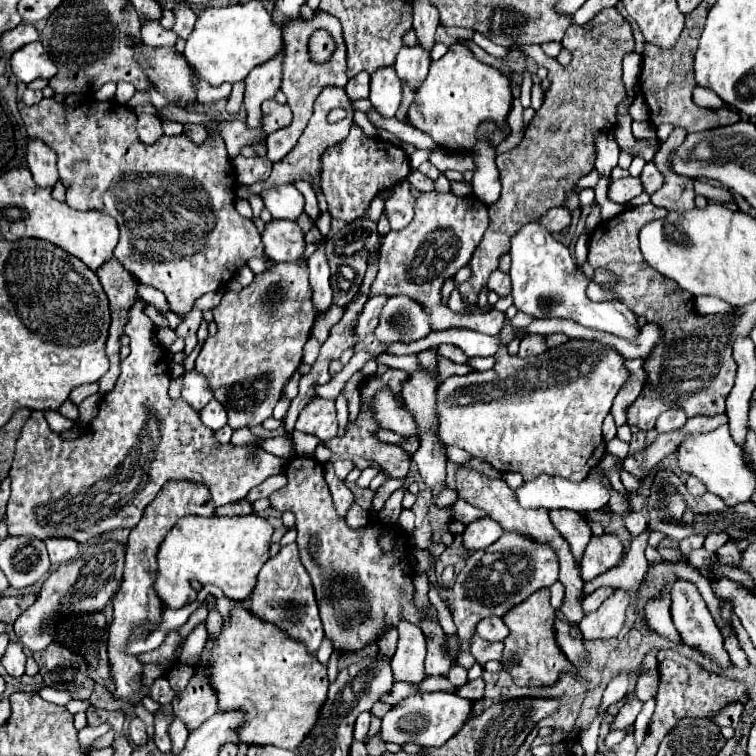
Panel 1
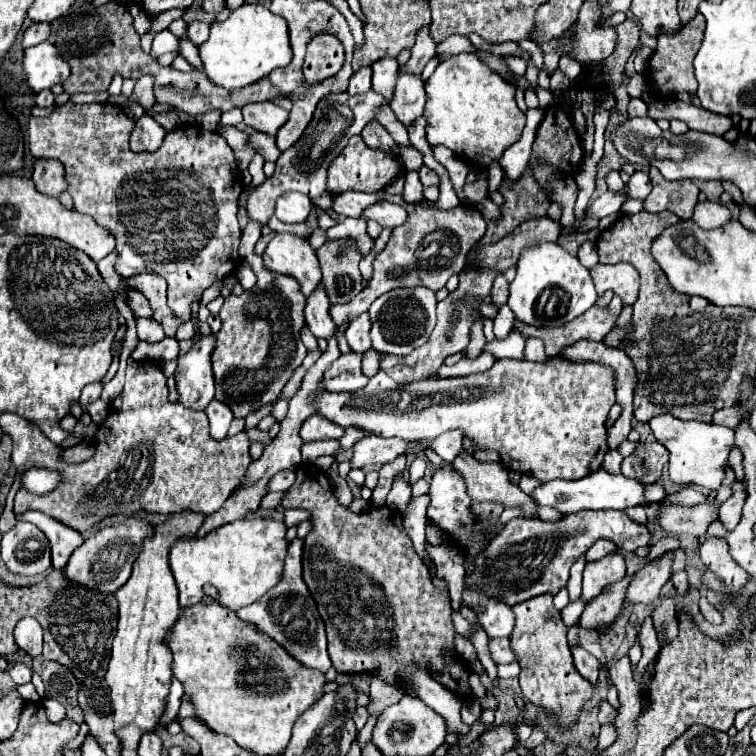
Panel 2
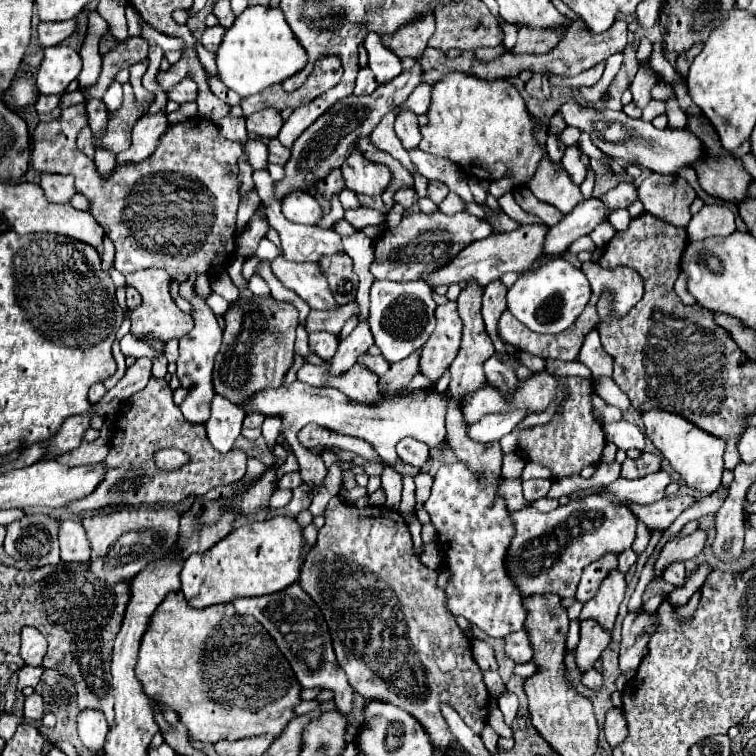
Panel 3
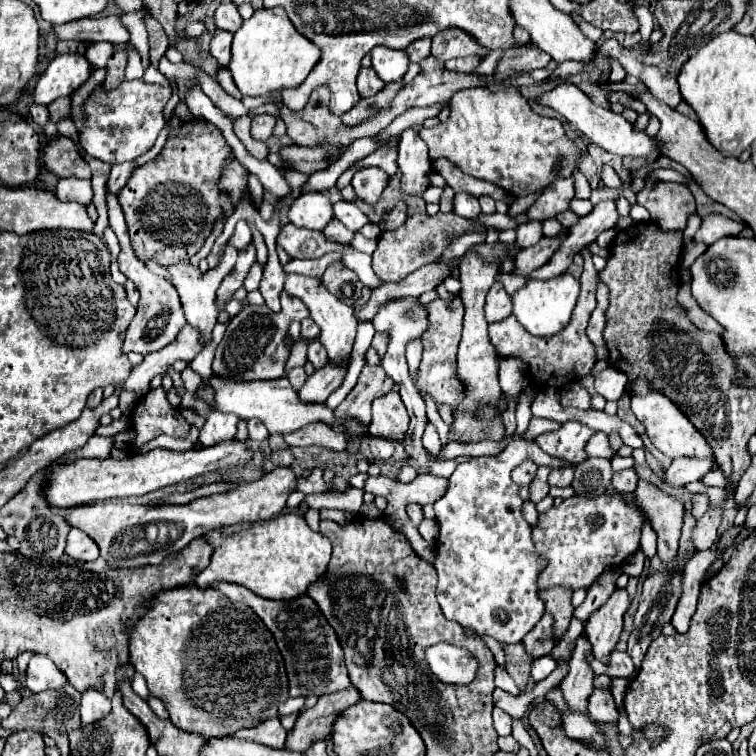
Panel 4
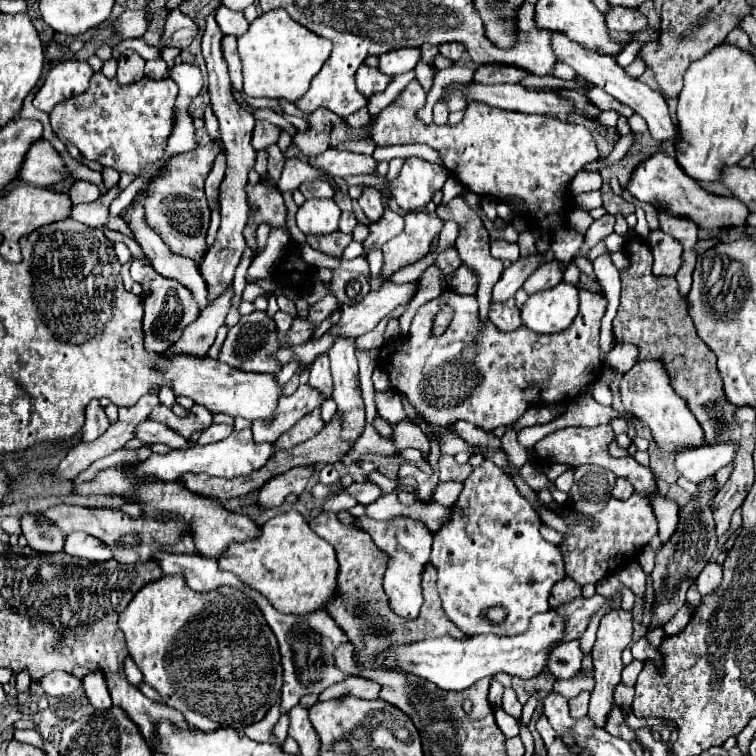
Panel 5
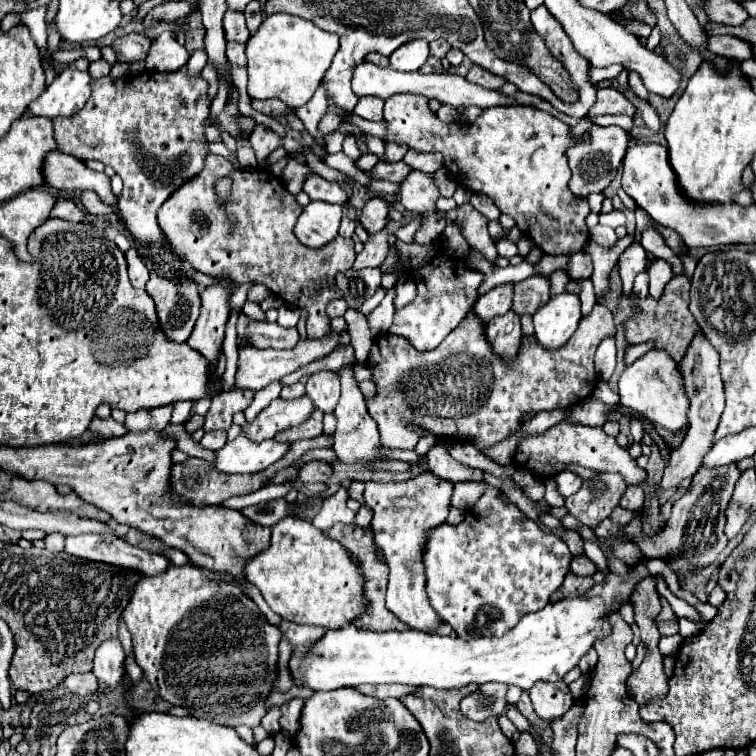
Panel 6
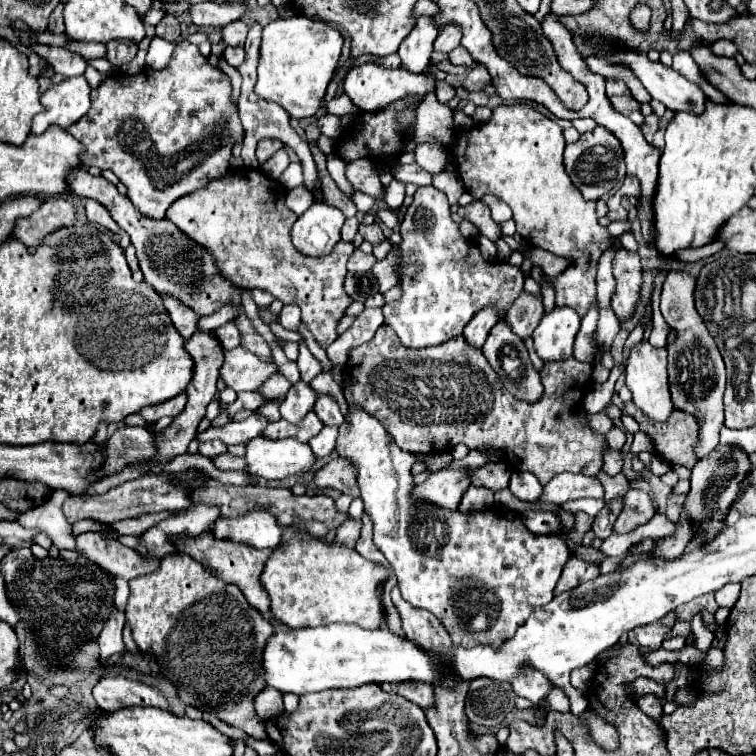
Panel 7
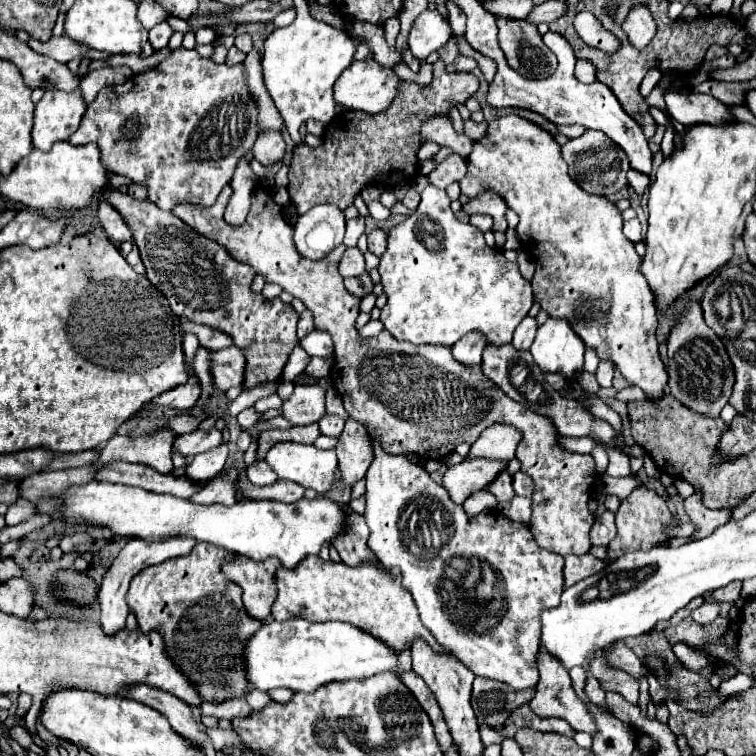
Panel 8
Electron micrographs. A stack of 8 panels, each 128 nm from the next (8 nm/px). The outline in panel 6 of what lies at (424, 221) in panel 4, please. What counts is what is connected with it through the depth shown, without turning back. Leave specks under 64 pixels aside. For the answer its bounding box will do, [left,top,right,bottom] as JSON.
[396,216,420,244]

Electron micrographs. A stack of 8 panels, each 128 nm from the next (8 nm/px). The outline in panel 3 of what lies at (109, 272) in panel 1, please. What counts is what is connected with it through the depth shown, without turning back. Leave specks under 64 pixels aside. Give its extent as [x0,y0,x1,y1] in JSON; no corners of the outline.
[102,236,114,272]

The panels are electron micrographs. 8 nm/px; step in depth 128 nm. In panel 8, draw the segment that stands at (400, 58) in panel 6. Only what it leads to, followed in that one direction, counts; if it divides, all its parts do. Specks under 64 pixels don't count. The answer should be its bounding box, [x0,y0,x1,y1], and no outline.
[408,10,452,62]

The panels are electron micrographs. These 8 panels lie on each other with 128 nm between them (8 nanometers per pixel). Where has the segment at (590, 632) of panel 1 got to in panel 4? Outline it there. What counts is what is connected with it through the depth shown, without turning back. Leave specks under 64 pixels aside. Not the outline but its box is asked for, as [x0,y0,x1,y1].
[692,508,722,550]

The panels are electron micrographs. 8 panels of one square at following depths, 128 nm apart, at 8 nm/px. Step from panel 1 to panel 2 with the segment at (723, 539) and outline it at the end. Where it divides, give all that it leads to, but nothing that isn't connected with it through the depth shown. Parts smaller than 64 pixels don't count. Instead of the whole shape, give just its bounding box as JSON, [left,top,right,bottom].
[650,414,746,531]

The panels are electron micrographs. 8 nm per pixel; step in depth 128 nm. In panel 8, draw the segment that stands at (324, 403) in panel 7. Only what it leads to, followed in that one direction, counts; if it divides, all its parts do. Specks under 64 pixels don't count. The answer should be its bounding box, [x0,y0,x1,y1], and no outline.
[318,414,344,438]

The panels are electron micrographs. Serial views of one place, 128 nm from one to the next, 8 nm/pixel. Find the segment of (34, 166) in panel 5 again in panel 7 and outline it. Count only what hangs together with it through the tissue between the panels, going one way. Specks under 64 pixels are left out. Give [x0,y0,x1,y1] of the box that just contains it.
[70,168,272,360]

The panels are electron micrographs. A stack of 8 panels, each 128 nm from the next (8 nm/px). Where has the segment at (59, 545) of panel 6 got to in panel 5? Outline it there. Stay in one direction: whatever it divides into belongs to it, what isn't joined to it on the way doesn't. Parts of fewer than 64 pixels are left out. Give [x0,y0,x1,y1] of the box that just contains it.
[22,514,64,552]

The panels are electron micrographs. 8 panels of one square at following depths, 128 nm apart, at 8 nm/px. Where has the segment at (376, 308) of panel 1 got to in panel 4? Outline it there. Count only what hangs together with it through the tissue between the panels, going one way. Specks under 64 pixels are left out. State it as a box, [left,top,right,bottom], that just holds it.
[298,362,346,402]

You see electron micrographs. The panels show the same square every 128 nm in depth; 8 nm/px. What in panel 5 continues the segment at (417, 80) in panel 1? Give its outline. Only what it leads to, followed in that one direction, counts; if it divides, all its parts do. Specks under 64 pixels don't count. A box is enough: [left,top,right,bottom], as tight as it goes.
[364,158,448,212]

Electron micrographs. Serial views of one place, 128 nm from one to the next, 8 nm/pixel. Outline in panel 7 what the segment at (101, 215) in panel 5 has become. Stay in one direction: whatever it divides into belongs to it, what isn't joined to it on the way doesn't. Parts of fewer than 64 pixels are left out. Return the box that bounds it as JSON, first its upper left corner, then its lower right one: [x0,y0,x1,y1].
[10,198,74,248]

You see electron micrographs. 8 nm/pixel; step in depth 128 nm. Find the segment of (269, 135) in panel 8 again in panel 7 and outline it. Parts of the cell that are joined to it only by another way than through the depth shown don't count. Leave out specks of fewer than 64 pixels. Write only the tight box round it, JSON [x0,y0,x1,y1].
[256,138,282,164]

